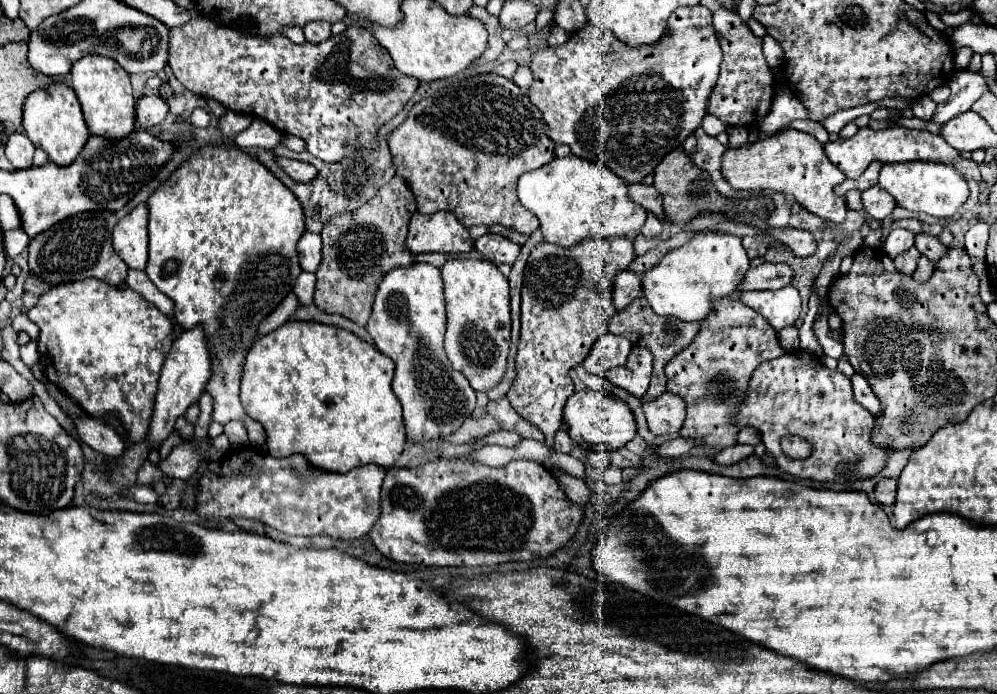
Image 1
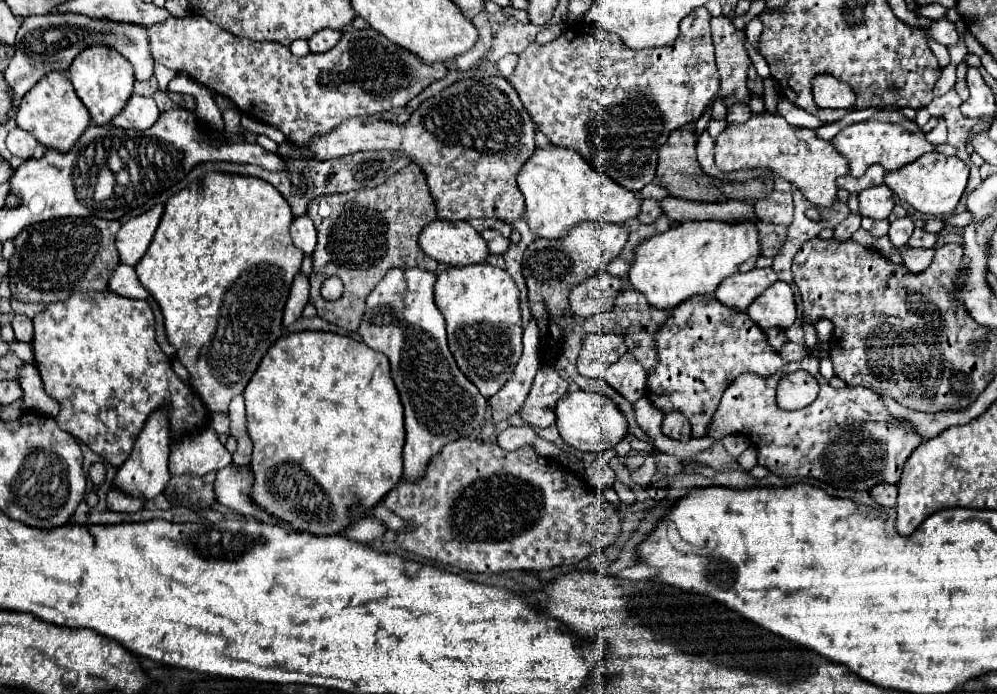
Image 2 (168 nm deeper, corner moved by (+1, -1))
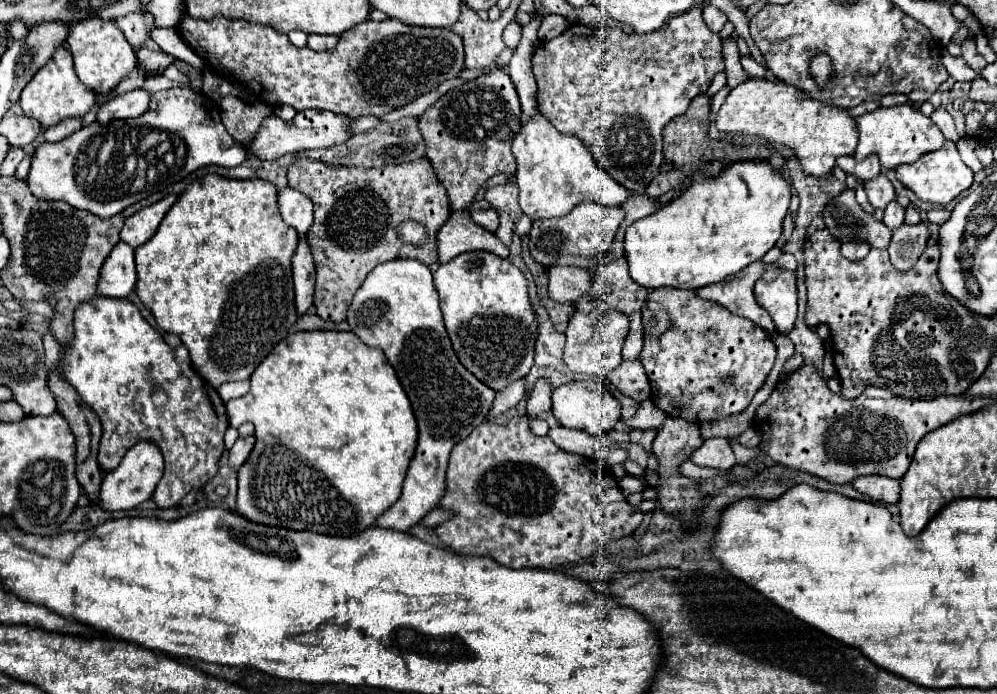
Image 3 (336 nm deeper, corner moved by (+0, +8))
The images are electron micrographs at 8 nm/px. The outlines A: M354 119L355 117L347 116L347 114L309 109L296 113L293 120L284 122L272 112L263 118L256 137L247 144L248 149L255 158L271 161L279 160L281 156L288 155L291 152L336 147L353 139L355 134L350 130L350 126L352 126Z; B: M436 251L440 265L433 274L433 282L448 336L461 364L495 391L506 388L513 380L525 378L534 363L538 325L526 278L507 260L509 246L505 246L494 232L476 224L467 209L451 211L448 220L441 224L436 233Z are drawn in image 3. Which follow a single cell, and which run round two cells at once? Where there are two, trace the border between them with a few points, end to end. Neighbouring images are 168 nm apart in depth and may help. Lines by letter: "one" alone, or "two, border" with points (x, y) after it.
A: one
B: two, border (506, 259), (484, 250), (472, 250), (460, 253), (448, 261), (440, 263)

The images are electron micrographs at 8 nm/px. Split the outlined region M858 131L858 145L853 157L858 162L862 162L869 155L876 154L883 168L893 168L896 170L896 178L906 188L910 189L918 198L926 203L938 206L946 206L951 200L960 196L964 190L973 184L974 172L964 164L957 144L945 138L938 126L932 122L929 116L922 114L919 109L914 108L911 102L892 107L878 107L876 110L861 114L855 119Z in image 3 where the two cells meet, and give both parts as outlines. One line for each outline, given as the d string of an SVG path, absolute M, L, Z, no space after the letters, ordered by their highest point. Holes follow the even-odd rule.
M911 102L892 107L878 107L861 114L855 119L858 131L858 145L853 157L862 162L869 155L876 154L883 168L896 169L897 166L915 162L921 154L938 150L944 145L944 135L929 116L914 108Z
M947 140L938 150L921 154L915 162L896 167L896 178L918 198L926 203L946 206L951 200L960 196L973 184L974 172L964 164L957 144Z

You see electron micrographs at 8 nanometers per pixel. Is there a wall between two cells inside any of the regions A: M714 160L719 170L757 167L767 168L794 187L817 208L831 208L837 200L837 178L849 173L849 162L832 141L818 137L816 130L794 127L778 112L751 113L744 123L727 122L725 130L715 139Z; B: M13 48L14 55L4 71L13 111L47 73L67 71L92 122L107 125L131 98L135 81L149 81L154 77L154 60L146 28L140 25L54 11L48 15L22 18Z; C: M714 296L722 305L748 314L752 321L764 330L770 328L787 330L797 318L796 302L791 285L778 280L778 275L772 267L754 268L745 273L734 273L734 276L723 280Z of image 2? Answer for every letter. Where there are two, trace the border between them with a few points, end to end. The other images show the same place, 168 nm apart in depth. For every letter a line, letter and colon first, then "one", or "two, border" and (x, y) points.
A: one
B: two, border (68, 70), (70, 63), (89, 44), (100, 43), (113, 48), (130, 64), (136, 80)
C: two, border (777, 281), (764, 290), (747, 307), (747, 313)

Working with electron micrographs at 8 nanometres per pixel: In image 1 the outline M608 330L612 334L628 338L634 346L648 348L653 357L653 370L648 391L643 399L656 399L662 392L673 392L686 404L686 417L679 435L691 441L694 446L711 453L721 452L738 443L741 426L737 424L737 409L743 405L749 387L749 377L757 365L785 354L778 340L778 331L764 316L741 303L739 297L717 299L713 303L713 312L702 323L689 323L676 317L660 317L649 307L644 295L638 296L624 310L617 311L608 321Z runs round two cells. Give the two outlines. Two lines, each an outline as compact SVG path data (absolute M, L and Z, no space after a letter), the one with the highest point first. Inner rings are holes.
M644 295L638 296L624 310L617 311L608 321L608 330L612 334L628 338L634 346L648 348L653 357L653 370L648 391L644 393L643 399L656 399L662 392L666 391L667 379L665 376L666 364L672 355L682 352L692 344L702 328L701 323L689 323L676 317L660 317L649 307L648 300Z
M738 296L715 300L713 312L701 325L692 344L672 355L666 364L666 388L686 404L680 437L703 451L717 453L738 443L741 426L735 418L745 401L754 369L763 361L783 356L785 350L778 340L778 331L759 312L741 303Z

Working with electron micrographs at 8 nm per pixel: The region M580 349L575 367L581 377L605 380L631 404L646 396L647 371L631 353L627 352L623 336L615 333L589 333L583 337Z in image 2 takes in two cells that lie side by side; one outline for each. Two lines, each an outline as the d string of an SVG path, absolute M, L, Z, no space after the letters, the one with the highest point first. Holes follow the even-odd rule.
M595 332L583 337L575 367L581 377L603 379L607 367L614 365L626 352L623 336Z
M626 352L614 365L607 367L603 380L631 404L646 396L647 371L631 353Z

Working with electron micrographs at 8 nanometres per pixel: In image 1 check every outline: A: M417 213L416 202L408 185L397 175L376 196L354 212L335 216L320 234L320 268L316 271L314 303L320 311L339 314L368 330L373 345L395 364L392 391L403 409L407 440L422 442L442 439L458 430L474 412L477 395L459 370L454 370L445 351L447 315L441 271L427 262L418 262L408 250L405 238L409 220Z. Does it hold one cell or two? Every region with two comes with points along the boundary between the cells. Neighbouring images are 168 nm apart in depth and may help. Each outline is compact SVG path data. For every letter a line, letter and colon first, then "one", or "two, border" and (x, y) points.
A: two, border (415, 262), (410, 265), (392, 267), (383, 276), (375, 292), (370, 317), (365, 327)

